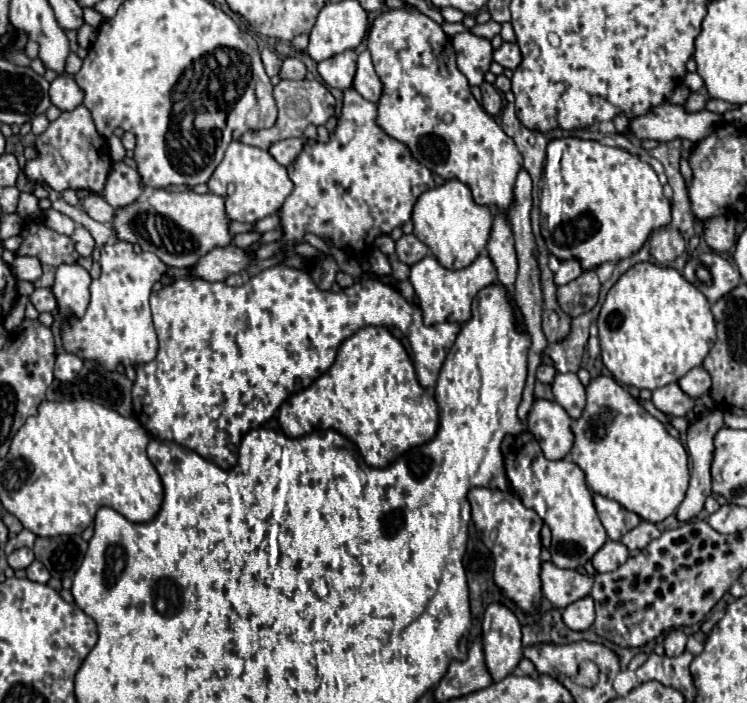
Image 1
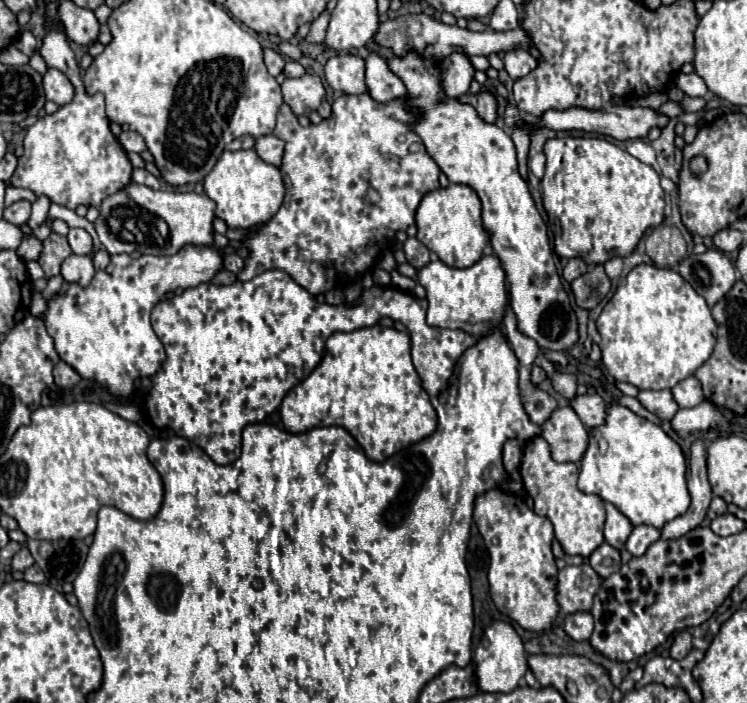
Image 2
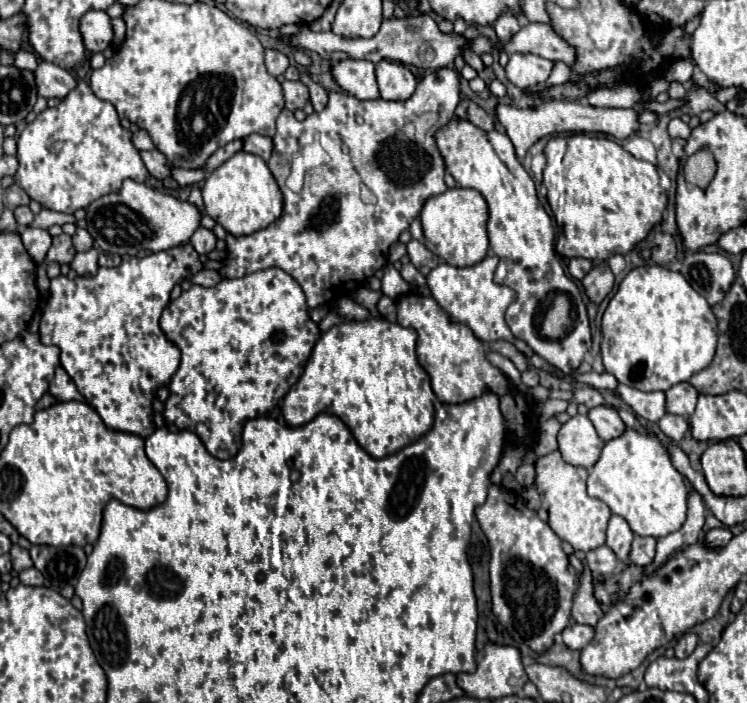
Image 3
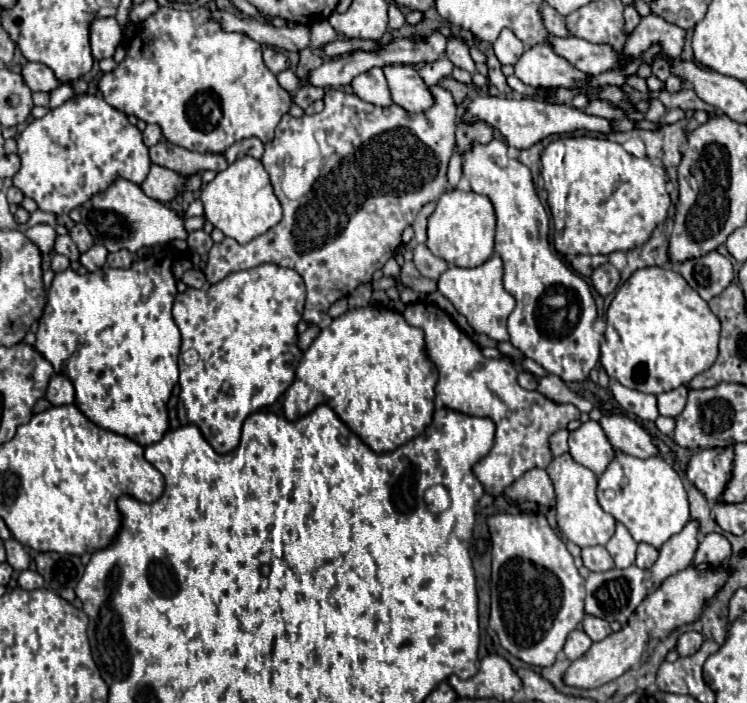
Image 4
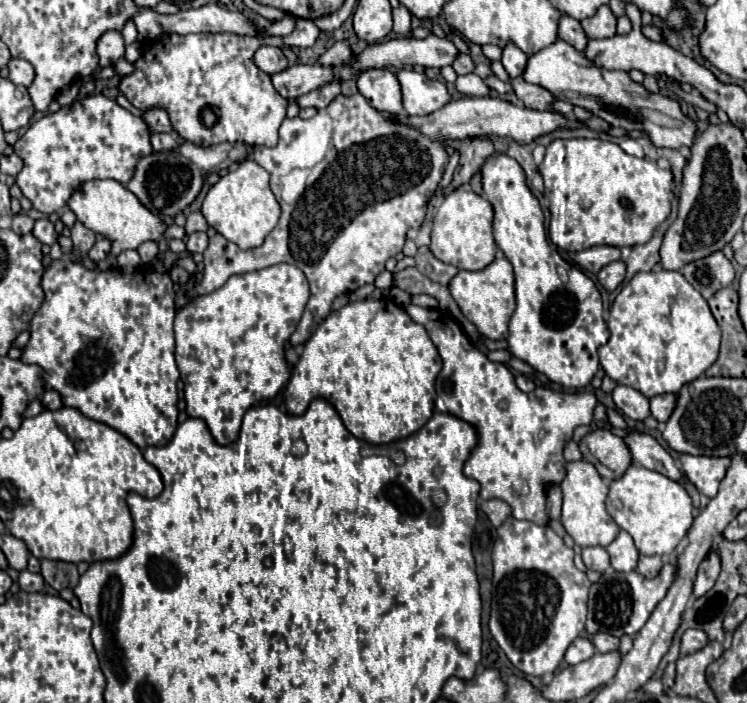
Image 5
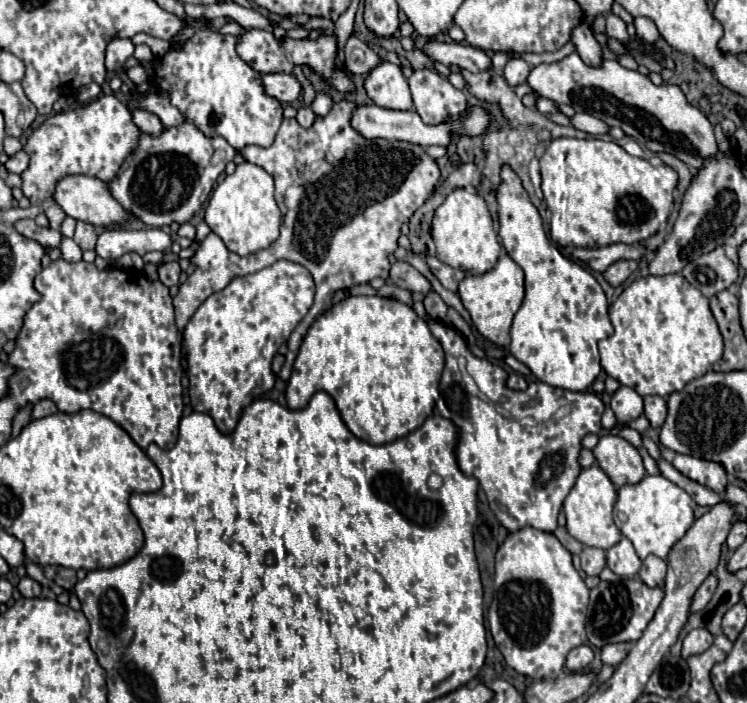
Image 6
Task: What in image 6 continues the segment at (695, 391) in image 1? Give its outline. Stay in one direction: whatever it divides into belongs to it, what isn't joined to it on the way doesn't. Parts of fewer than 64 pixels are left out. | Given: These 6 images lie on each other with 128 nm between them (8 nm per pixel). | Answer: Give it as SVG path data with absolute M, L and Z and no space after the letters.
M644 396L644 414L650 420L650 426L658 430L666 420L666 400L662 396Z

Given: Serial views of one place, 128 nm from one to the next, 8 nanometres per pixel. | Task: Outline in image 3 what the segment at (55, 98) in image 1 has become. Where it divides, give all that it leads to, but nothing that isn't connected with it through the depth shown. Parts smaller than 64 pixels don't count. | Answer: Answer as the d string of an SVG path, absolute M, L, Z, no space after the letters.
M40 62L34 74L38 94L44 98L64 98L76 86L74 76L52 62Z

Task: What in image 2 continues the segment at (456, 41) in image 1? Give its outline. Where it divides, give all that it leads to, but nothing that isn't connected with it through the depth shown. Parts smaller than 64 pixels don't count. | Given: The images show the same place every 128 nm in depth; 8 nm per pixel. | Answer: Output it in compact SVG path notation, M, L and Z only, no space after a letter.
M454 52L448 58L444 58L440 70L442 70L442 88L450 98L466 94L476 72L470 58L462 52Z

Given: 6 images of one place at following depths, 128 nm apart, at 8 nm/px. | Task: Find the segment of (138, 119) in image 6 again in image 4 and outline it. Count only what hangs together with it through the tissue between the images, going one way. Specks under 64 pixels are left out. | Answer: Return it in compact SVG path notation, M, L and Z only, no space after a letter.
M160 140L156 146L148 150L150 162L160 164L162 168L172 168L174 172L180 172L180 176L192 176L202 170L226 170L228 162L224 154L200 154L200 152L190 152L186 148L180 148L176 144L170 144L166 140Z

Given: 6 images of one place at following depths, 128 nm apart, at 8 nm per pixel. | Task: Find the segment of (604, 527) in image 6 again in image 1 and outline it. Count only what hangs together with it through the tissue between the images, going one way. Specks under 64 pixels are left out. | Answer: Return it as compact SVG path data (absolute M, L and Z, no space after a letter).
M530 432L516 436L510 452L504 458L504 468L508 484L522 500L522 504L533 509L550 526L552 564L570 570L586 566L586 562L592 560L608 536L594 508L584 472L568 460L546 460Z

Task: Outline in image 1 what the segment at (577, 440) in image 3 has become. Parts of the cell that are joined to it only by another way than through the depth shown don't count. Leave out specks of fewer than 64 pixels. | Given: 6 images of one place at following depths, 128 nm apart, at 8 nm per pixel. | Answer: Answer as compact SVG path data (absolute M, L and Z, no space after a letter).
M534 398L534 404L528 412L528 432L538 440L544 456L548 460L564 458L572 448L572 418L560 408L560 404Z

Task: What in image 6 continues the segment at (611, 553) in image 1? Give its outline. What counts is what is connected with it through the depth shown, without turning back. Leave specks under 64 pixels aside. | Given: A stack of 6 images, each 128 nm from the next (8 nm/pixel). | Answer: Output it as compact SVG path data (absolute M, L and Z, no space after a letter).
M584 548L580 560L582 560L582 570L588 576L598 576L606 566L606 552L600 548Z

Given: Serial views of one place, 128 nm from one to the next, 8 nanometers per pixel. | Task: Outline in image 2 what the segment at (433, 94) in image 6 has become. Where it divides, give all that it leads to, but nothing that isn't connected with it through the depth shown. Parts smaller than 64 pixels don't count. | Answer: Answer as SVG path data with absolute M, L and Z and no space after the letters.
M370 54L366 56L364 62L366 62L366 88L376 102L388 102L394 98L402 98L406 94L402 80L388 70L384 58L380 58L378 54Z

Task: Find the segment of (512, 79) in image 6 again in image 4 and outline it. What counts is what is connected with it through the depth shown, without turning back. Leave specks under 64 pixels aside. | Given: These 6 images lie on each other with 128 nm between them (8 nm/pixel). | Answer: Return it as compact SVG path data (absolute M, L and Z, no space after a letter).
M504 28L494 42L494 52L502 64L516 64L524 48L522 42L516 38L516 34L510 28Z

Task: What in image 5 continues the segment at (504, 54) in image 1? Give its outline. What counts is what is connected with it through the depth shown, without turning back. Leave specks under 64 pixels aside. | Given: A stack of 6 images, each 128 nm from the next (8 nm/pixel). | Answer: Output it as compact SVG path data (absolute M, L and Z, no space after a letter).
M556 40L548 48L542 48L540 52L532 54L526 62L522 78L530 84L538 84L550 90L558 100L566 100L574 106L590 110L594 116L604 118L612 126L626 128L628 132L632 130L648 132L650 140L656 146L678 150L682 146L692 146L694 142L696 124L680 112L676 100L662 94L646 92L644 86L632 82L626 72L596 68L586 56L576 52L570 44L564 44L564 40Z

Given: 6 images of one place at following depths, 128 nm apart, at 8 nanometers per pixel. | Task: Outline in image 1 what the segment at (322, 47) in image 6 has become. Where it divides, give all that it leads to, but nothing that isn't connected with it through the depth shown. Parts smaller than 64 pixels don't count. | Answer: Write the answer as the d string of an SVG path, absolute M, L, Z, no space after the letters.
M264 48L264 50L262 50L262 62L264 62L266 74L268 74L268 76L276 76L276 74L280 72L280 66L282 66L282 56L276 54L276 52L270 50L270 48Z

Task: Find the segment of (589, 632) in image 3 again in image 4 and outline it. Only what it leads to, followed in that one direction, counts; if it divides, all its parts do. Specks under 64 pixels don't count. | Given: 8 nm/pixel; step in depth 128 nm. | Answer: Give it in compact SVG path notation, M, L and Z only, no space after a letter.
M576 628L576 630L572 630L572 632L568 634L568 640L566 640L566 644L564 644L564 654L566 654L570 660L576 660L576 658L580 658L590 646L592 646L592 640L588 638L588 634L586 634L584 630Z

